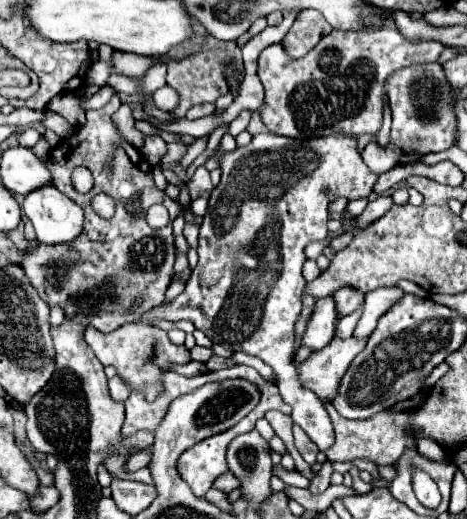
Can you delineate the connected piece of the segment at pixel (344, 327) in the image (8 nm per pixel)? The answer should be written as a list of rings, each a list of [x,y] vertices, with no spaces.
[[[361,304],[353,314],[345,316],[345,318],[341,320],[341,322],[337,324],[335,336],[339,336],[339,338],[347,338],[347,336],[351,336],[353,330],[355,330],[355,326],[357,326],[357,318],[361,318],[361,310],[363,310],[363,304]]]

